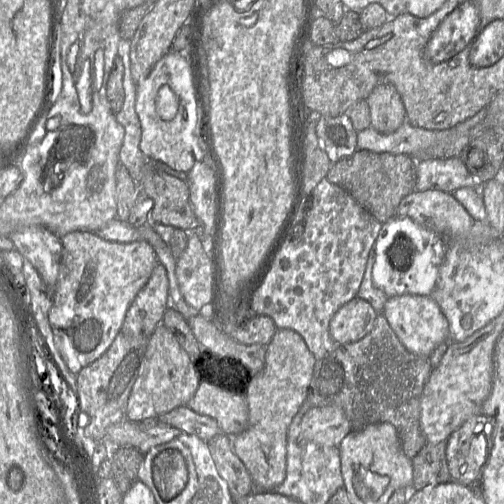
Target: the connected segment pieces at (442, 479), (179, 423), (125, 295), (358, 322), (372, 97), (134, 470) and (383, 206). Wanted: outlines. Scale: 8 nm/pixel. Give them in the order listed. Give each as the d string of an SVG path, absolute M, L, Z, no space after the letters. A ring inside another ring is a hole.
M446 441L426 444L413 458L415 490L453 481L446 459Z
M187 405L177 407L158 417L152 418L157 418L159 424L170 425L179 429L182 433L195 435L205 442L224 433L213 418L200 415Z
M89 231L70 232L60 240L63 258L53 287L49 323L57 349L69 370L77 375L111 346L131 303L159 262L147 241L111 242Z
M357 296L334 314L330 335L337 344L356 342L372 331L378 315L368 301Z
M390 83L377 85L368 95L371 126L380 133L396 131L406 120L402 98Z
M121 447L111 451L111 478L124 495L138 480L138 470L144 454L134 447Z
M357 150L351 156L333 163L326 178L347 191L380 223L396 217L400 202L416 190L416 164L411 155L376 153Z

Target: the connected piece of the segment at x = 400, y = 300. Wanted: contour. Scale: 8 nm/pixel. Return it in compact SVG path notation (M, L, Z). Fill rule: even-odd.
M404 294L388 297L382 314L406 349L428 358L442 343L449 342L449 324L438 303L430 296Z

